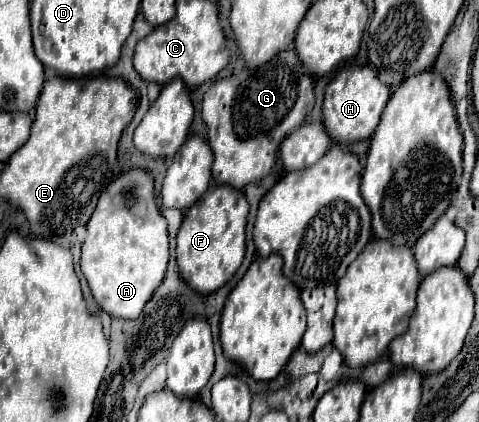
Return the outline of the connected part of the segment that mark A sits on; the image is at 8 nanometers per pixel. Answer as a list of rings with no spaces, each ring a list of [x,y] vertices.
[[[131,168],[107,186],[95,214],[87,224],[81,272],[87,278],[95,302],[113,318],[137,318],[163,282],[169,262],[167,220],[155,204],[153,178],[141,168]]]

